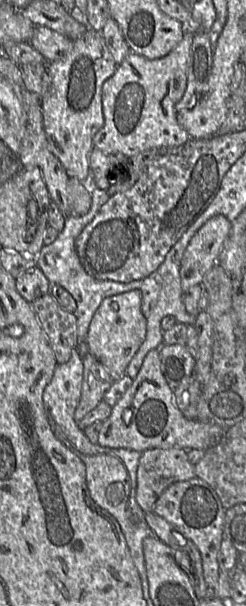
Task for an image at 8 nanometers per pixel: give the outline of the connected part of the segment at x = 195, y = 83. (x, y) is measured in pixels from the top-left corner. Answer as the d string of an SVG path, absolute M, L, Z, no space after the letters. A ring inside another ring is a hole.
M195 29L187 68L187 87L176 111L184 113L192 109L209 91L213 53L209 32Z

